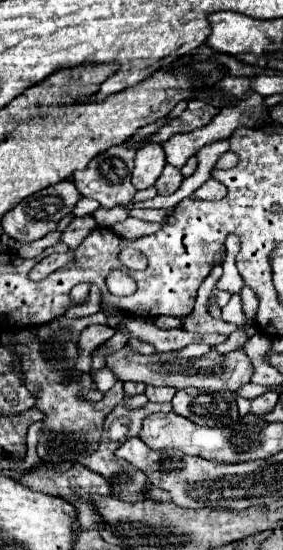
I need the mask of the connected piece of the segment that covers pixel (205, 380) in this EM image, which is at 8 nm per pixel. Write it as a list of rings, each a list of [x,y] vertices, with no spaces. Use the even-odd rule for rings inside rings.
[[[123,347],[121,351],[109,355],[107,367],[115,371],[115,375],[121,381],[141,381],[147,385],[169,385],[175,389],[187,389],[187,387],[197,387],[205,391],[237,391],[241,385],[251,381],[253,375],[253,365],[247,357],[245,351],[231,351],[227,355],[217,353],[211,349],[203,357],[193,357],[193,359],[179,359],[171,353],[153,353],[153,355],[137,355],[129,347]]]

